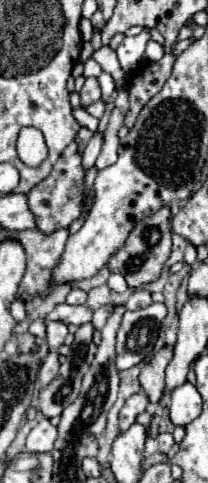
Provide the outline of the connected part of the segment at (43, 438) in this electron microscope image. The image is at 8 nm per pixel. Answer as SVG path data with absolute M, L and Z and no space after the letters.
M48 418L40 420L26 438L26 452L52 452L56 434L56 426L52 426Z

